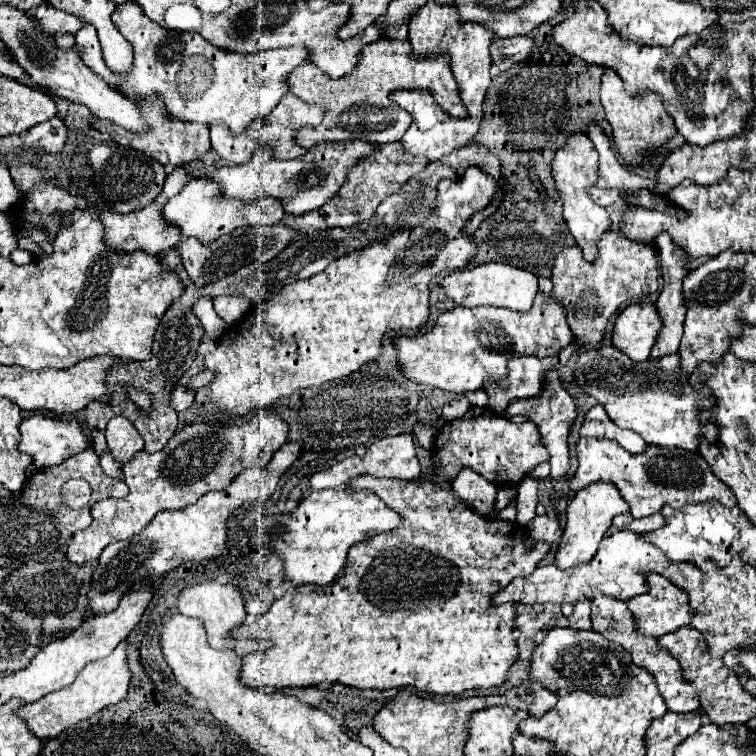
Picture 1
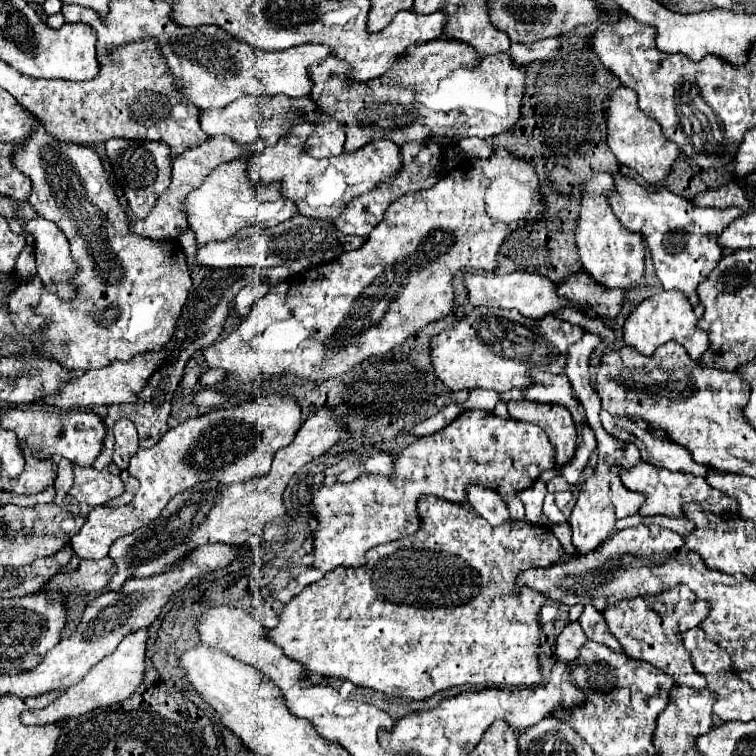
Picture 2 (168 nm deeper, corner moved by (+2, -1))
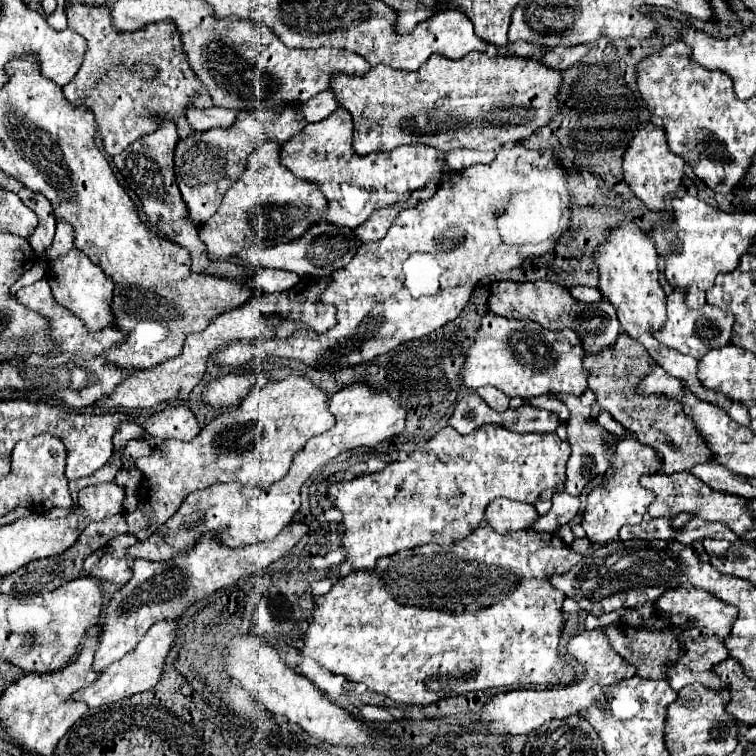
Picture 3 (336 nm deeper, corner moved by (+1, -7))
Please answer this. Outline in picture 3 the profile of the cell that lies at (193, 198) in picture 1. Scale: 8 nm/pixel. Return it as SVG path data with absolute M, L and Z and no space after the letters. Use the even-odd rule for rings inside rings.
M264 141L248 159L242 177L226 191L224 201L216 215L212 215L200 227L200 239L206 245L208 257L228 259L238 255L246 245L272 247L276 243L286 243L308 231L308 227L322 223L324 207L328 207L324 195L320 195L316 183L308 183L292 175L280 163L280 143ZM256 217L256 231L252 227Z

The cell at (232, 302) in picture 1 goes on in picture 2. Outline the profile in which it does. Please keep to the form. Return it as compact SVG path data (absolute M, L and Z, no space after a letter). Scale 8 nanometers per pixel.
M259 283L259 285L247 285L245 289L241 289L235 297L235 311L241 315L241 317L247 317L247 313L251 311L251 305L255 303L255 299L261 299L265 293L269 291L269 285L265 283Z

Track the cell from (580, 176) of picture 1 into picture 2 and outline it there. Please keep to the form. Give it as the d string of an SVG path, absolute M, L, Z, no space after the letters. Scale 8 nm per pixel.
M607 171L593 173L591 181L581 187L581 211L577 219L575 241L579 247L581 263L587 273L591 273L605 287L635 289L645 285L645 263L643 263L643 237L639 233L627 231L615 217L609 205L609 193L613 189L611 175Z

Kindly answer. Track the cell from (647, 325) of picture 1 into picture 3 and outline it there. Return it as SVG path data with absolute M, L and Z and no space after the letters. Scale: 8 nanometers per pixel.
M674 289L668 297L668 321L654 335L662 345L700 361L708 351L730 345L732 323L734 323L734 319L730 313L724 313L712 305L704 305L702 309L688 309L684 303L684 291Z

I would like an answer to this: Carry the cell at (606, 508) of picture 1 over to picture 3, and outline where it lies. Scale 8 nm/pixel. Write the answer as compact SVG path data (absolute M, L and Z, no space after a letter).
M638 439L630 441L620 441L614 445L616 453L612 455L612 467L604 475L604 481L592 489L586 501L586 509L582 513L582 527L592 543L610 543L618 537L618 531L622 525L638 525L646 511L648 505L652 503L654 495L652 491L646 491L640 487L640 477L646 473L660 473L662 471L662 459L652 451L652 447L644 447L638 443Z

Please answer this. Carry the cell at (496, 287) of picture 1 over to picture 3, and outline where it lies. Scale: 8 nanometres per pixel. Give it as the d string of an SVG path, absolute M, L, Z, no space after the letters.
M550 281L494 283L490 289L490 297L488 297L486 307L494 315L502 315L508 319L530 319L550 331L572 329L572 331L576 331L576 335L580 335L580 341L584 343L584 353L600 353L606 347L614 347L616 339L620 335L616 307L612 307L612 303L602 299L594 305L586 305L582 301L576 301L566 287L562 287L558 283L550 283Z

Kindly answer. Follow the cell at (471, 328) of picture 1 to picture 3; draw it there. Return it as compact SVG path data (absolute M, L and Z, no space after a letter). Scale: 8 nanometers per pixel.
M486 313L482 317L482 327L480 327L480 331L476 335L476 343L470 347L470 351L466 355L466 365L462 369L462 381L464 381L464 385L474 387L474 389L484 387L484 385L492 385L492 387L500 389L502 393L506 393L508 397L524 397L524 399L526 397L540 397L540 395L560 395L560 393L566 393L566 395L582 395L588 389L588 383L586 383L588 381L588 369L584 369L584 365L582 365L584 357L586 357L586 353L584 353L582 343L580 343L580 339L578 339L578 335L574 331L568 331L568 329L564 329L564 331L548 331L548 329L542 329L540 325L536 325L534 321L514 321L514 319L498 317L494 313Z

